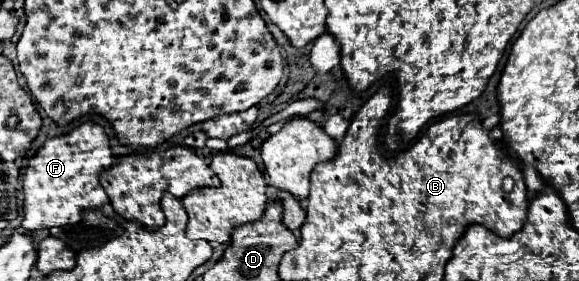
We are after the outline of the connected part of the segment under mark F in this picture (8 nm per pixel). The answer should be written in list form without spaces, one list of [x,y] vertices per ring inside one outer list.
[[[83,123],[69,135],[45,141],[39,153],[29,159],[29,167],[23,177],[25,203],[21,225],[29,231],[75,225],[83,219],[83,211],[101,209],[105,203],[109,203],[109,197],[99,185],[99,175],[113,167],[113,163],[115,157],[111,153],[109,139],[95,123]]]

